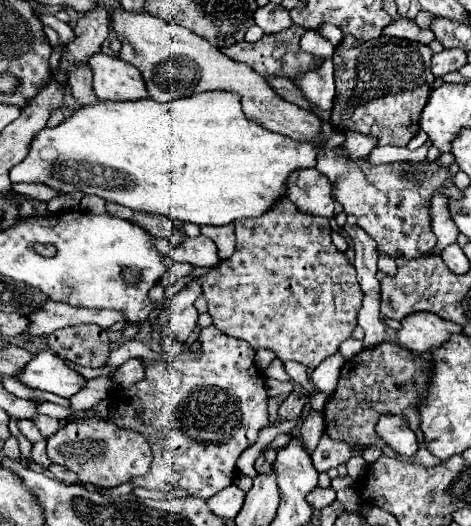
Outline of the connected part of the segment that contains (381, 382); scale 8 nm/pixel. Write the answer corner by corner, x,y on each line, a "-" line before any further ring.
392,342
378,344
376,348
366,350
366,358
354,356
350,362
344,364
338,390
328,400
324,412
326,412
326,432
342,442
348,442
352,446
368,448
368,446
382,446
380,436
376,434
376,424
380,414
400,414
406,416
410,422
410,428
418,436
418,454
414,454
414,462
422,462
424,466
436,466
440,464
426,448
424,434
420,430
420,414
418,408
426,400
426,388
432,376
432,362
428,362
424,356

